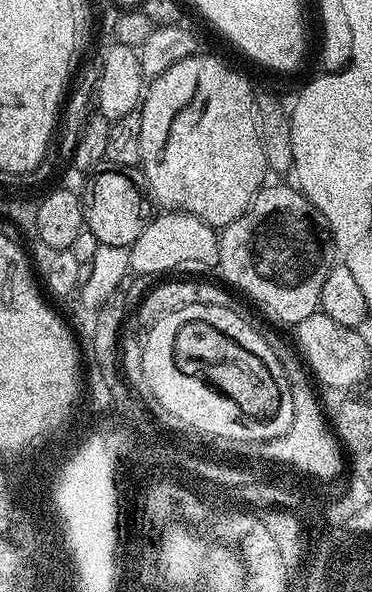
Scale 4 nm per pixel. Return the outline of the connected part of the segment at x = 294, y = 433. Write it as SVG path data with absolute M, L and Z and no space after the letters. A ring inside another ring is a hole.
M267 329L263 331L263 335L266 344L270 344L270 348L274 348L274 356L278 356L278 360L284 365L286 380L290 384L290 392L292 393L294 420L282 436L255 443L255 450L265 454L268 459L273 457L284 458L296 466L304 467L304 470L315 471L315 474L331 475L336 478L343 466L345 469L346 458L342 453L340 439L336 437L333 427L326 417L326 410L324 414L319 400L316 399L315 388L317 389L317 387L310 377L305 363L289 339L287 342L282 335L275 334L274 331Z

